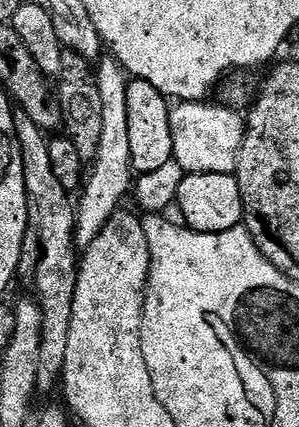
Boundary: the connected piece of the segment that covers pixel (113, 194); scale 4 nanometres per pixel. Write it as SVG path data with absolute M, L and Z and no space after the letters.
M102 58L96 64L96 83L100 90L100 106L104 106L104 128L100 134L98 153L94 155L92 161L94 169L91 172L89 169L80 189L80 195L77 197L79 200L76 200L74 243L82 250L85 250L100 234L108 218L119 211L121 204L118 203L128 196L132 188L125 94L128 83L127 73L117 60Z

